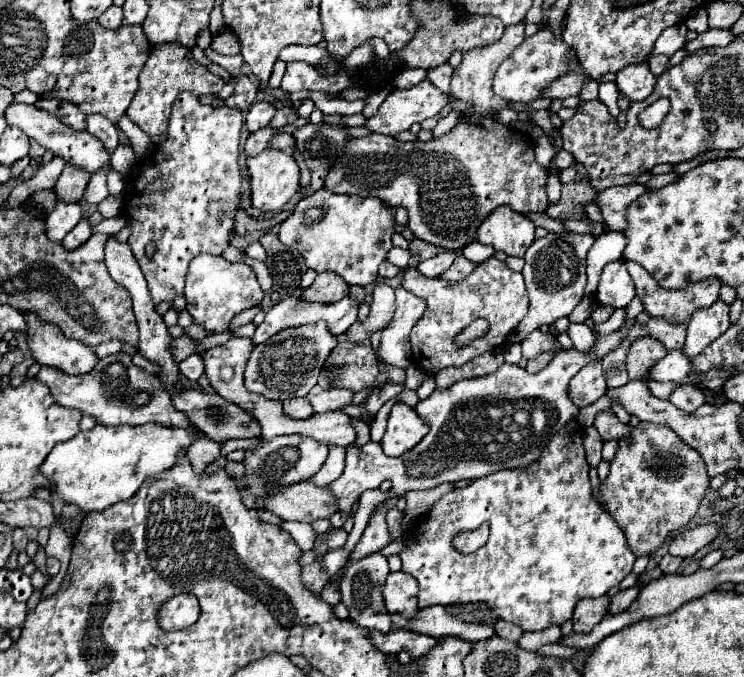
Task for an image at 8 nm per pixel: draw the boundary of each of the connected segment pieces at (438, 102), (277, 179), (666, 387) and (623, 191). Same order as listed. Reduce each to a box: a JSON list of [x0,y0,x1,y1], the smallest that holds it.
[[365,79,449,137],[247,149,299,211],[647,381,681,399],[595,185,647,231]]

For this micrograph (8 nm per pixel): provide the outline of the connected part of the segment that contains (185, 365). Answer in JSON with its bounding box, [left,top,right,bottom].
[179,353,201,381]

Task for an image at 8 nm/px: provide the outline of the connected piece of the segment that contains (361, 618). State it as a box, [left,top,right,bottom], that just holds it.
[341,553,391,633]

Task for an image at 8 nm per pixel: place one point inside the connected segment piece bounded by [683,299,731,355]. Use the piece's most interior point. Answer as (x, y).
(710, 323)

